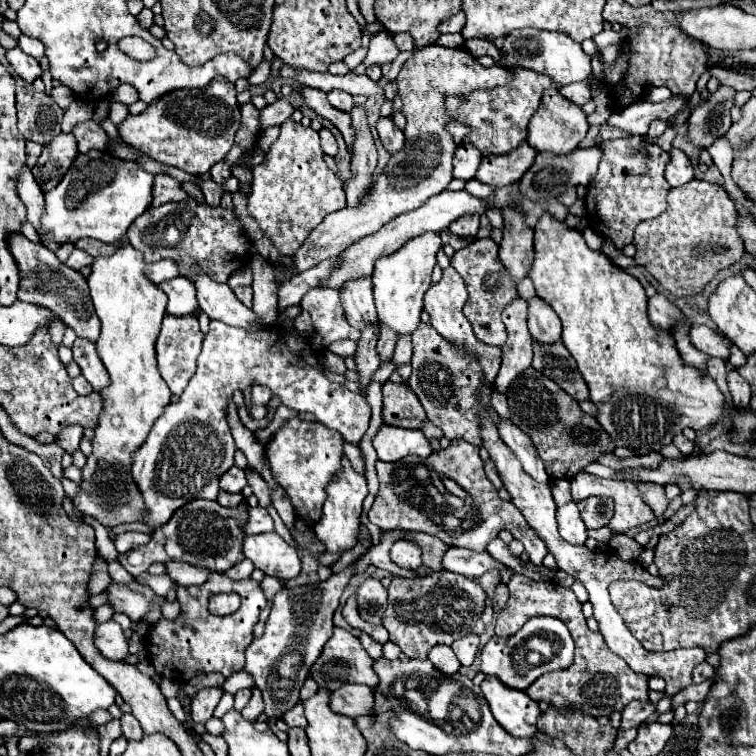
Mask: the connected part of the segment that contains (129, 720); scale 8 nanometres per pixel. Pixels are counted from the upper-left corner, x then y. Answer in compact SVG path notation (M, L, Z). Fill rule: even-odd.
M125 713L121 717L121 729L123 729L125 739L141 739L143 737L143 729L141 729L139 721L131 713Z

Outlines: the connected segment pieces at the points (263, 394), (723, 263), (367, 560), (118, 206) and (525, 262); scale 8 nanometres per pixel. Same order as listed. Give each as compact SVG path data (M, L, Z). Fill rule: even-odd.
M257 385L257 387L251 389L251 403L253 405L267 405L271 397L273 397L273 393L269 389L265 389L265 387Z
M693 179L687 185L671 189L667 195L667 209L659 217L637 225L633 243L639 249L635 255L635 261L643 265L667 291L671 291L677 297L699 293L719 271L739 261L745 251L743 239L737 233L735 203L731 201L731 197L725 193L723 187L707 183L707 181L699 181L699 179Z
M387 531L387 533L383 535L383 541L381 541L379 545L371 547L357 563L351 565L353 571L355 571L355 573L365 573L369 565L377 565L379 569L385 569L385 571L389 571L391 575L415 578L413 571L401 569L401 567L397 567L397 565L389 559L389 547L391 547L391 543L403 538L406 533L407 531Z
M91 149L85 155L79 153L61 183L45 193L45 217L41 217L41 229L51 231L59 243L75 243L81 237L115 243L123 239L129 225L151 207L151 201L151 173L135 161L125 161L107 151Z
M515 205L513 209L509 209L509 213L503 213L503 219L505 219L505 233L499 245L499 259L507 269L513 285L517 285L531 271L531 265L533 265L533 231L527 227L523 213Z

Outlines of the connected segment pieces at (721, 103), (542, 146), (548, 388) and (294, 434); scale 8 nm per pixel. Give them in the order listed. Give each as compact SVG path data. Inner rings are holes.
M723 85L707 99L707 101L701 101L693 111L691 111L691 117L689 117L689 141L693 145L697 145L699 149L709 149L715 139L723 137L731 125L731 115L729 115L729 109L733 107L733 95L735 91L733 89L725 89Z
M549 89L549 93L545 93L545 97L541 99L537 113L529 121L527 143L541 153L545 151L545 153L553 153L553 155L567 155L573 149L577 149L577 145L585 137L587 129L589 129L587 117L581 111L581 107L577 107L571 101L567 101L565 97L561 97L561 93L557 93L557 89Z
M533 367L513 381L507 401L511 407L511 421L531 437L551 479L571 479L589 463L597 463L601 455L613 453L615 449L611 437L601 429L597 419L583 413L573 397Z
M293 417L275 433L275 437L267 445L267 459L273 477L285 489L297 517L307 525L315 525L317 517L321 517L321 509L327 499L325 487L343 469L343 443L345 439L341 437L341 433L325 429L317 421L303 421L299 417Z

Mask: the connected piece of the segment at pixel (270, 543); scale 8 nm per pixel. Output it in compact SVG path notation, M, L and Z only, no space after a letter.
M277 533L245 537L243 553L255 563L255 569L261 569L265 575L287 581L301 573L301 559L297 551Z

